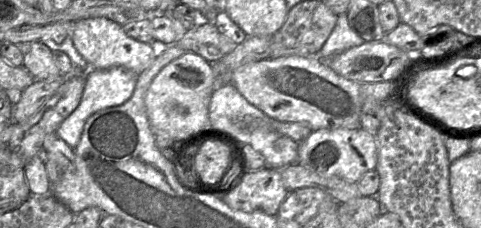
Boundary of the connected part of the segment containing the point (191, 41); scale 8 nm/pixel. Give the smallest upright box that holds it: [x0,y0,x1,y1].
[175,24,238,63]

